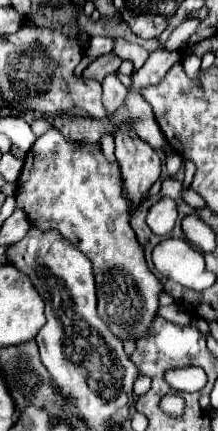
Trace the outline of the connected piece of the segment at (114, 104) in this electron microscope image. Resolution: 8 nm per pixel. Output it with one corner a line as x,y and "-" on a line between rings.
106,76
102,82
102,88
104,88
104,96
102,96
104,108
106,108
108,116
114,116
114,112
118,108
122,108
124,98
128,94
128,88
124,88
116,76

